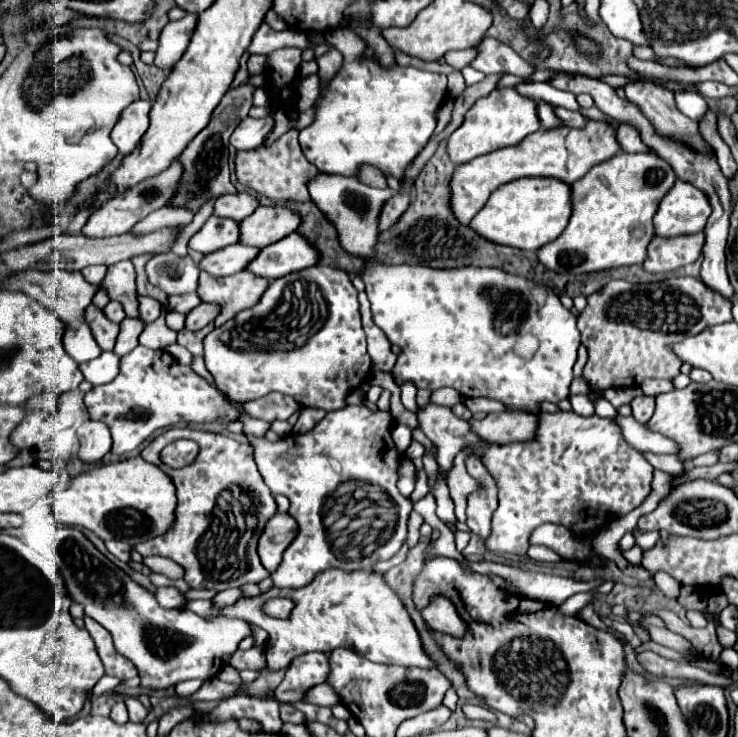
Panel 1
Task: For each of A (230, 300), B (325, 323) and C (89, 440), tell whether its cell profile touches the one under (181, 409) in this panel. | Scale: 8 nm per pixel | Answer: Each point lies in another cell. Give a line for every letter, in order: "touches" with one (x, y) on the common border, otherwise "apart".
A: apart
B: touches (225, 396)
C: touches (108, 429)

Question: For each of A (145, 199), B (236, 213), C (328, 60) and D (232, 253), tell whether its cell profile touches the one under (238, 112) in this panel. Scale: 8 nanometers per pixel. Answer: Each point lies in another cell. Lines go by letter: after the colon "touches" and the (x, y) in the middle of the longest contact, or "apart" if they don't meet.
A: touches (180, 181)
B: touches (227, 193)
C: apart
D: apart

